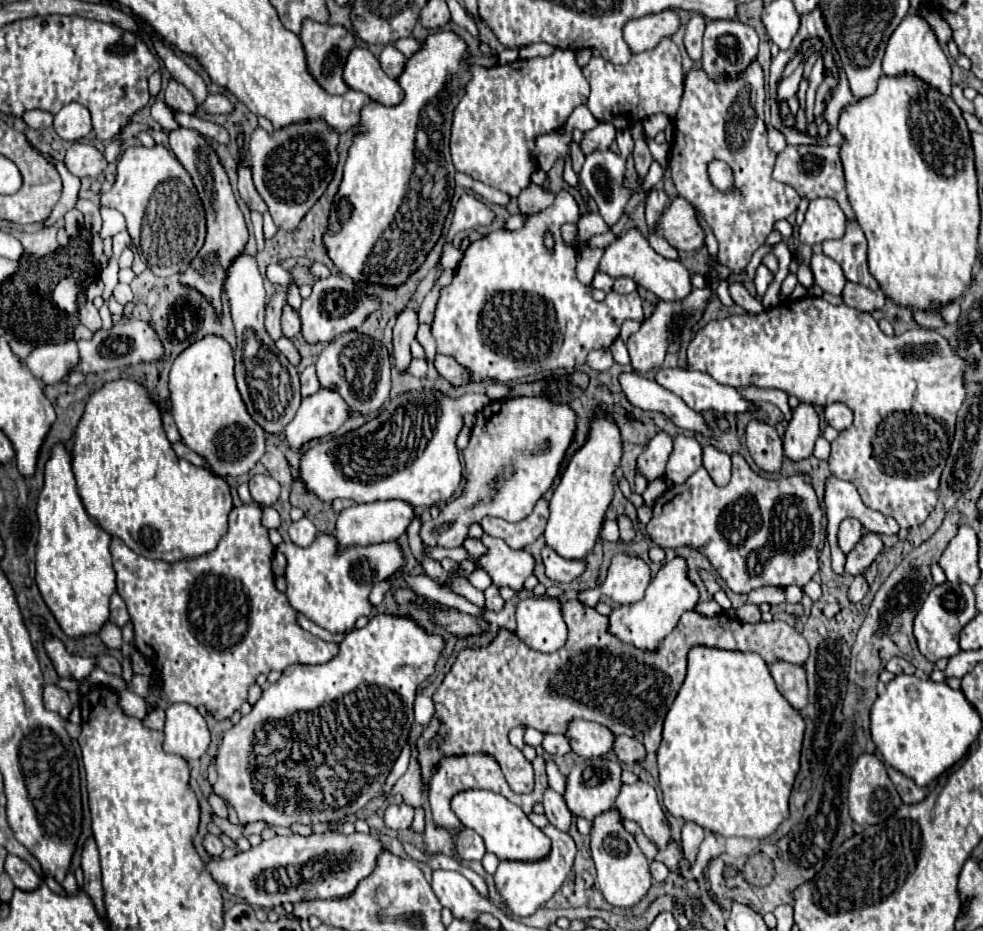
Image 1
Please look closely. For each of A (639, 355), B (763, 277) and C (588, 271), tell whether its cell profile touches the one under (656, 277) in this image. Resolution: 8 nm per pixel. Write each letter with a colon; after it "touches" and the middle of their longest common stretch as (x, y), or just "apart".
A: touches (677, 300)
B: apart
C: touches (600, 259)

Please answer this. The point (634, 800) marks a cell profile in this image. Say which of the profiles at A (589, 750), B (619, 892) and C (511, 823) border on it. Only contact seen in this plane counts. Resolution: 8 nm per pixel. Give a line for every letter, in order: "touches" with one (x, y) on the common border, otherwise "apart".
A: apart
B: touches (618, 812)
C: apart

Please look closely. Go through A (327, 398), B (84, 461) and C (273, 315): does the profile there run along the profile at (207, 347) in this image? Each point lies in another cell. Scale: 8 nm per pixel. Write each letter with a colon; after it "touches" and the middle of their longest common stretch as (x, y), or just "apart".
A: apart
B: touches (214, 473)
C: apart

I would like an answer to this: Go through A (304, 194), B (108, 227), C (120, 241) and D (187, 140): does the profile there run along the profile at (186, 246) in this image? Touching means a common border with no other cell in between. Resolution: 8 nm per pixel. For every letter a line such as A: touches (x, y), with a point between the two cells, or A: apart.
A: apart
B: touches (119, 212)
C: touches (129, 235)
D: touches (201, 202)

